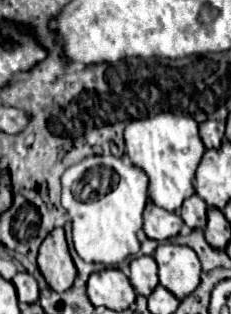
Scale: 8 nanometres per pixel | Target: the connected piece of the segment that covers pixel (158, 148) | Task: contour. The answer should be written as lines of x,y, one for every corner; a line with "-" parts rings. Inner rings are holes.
161,112
143,120
133,120
125,128
125,148
131,162
147,172
149,196
157,206
169,212
179,212
183,200
195,194
195,170
203,158
205,146
193,118

